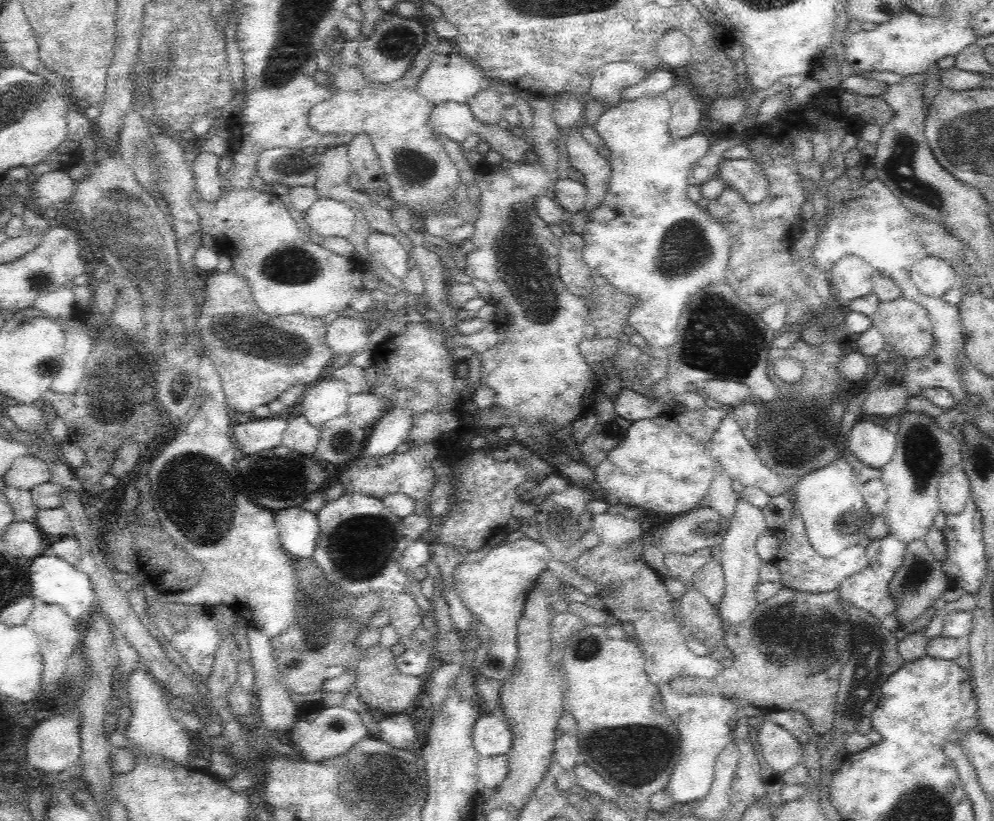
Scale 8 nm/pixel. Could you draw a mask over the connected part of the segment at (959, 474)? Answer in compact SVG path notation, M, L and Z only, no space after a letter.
M960 464L953 466L946 474L941 478L941 481L938 483L938 492L939 492L939 504L941 505L941 510L944 514L960 514L962 510L965 509L965 504L972 499L971 498L971 488L970 480L964 473L964 469L960 467Z

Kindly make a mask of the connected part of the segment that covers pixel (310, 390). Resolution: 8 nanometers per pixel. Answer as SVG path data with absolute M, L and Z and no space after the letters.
M325 379L305 388L298 403L298 410L300 413L304 412L304 416L312 424L328 422L334 416L346 412L350 395L345 382Z

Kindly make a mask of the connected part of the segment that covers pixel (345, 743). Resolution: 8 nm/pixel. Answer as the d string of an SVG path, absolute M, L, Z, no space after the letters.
M322 700L306 705L308 708L301 705L298 720L289 731L289 734L292 734L290 742L296 744L295 750L300 753L299 758L316 764L342 757L342 754L346 754L345 752L348 752L355 743L371 735L360 718L360 712L346 709L341 704L324 707Z

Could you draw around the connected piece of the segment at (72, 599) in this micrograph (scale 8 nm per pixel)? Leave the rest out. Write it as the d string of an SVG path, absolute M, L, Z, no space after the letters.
M38 556L30 566L32 594L42 598L46 604L60 604L67 616L80 618L82 614L98 611L95 590L89 576L74 570L74 566L58 556Z

